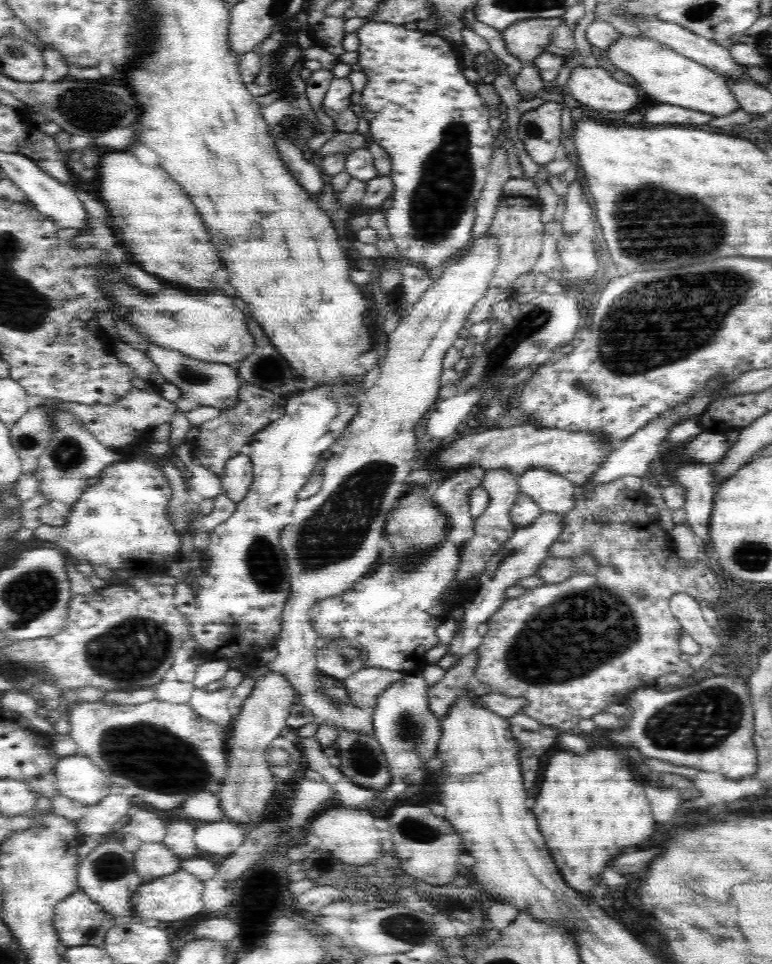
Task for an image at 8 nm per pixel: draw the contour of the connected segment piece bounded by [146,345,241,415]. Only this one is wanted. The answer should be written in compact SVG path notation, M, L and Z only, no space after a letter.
M150 345L146 350L146 356L150 357L166 381L180 389L176 407L182 415L200 407L221 411L238 404L237 392L241 382L234 364L208 364L191 356L184 356L182 352L154 345Z

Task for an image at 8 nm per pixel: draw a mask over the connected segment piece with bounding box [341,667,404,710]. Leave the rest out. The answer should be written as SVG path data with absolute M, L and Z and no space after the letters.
M361 668L345 678L341 684L346 687L350 702L362 709L374 708L378 695L390 684L403 679L404 673L386 668Z

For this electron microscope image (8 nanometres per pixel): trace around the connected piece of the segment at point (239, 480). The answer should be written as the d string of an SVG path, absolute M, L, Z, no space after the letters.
M238 453L232 458L228 458L224 472L220 478L223 493L230 496L235 504L244 500L244 496L250 492L253 477L253 464L251 457Z

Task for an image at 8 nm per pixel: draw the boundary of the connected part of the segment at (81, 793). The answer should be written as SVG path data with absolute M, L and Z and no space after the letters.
M79 754L60 757L53 774L59 794L82 804L98 804L112 788L107 773Z

